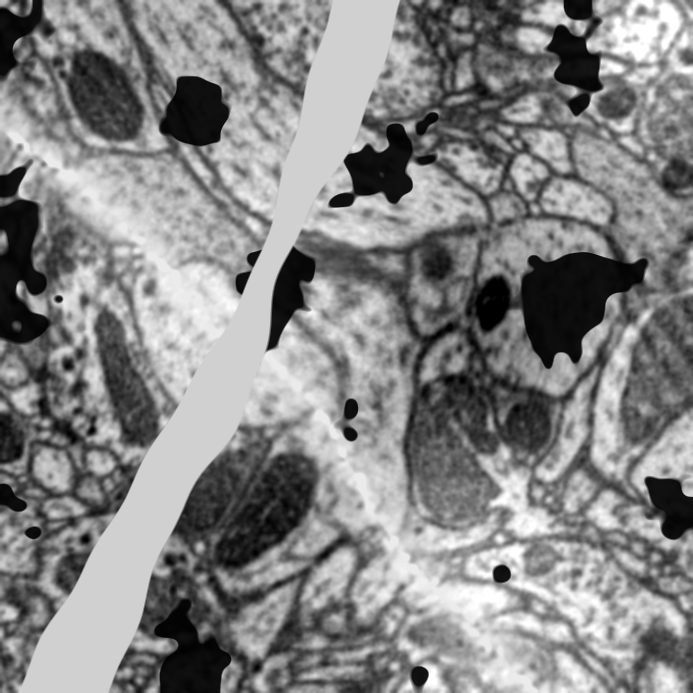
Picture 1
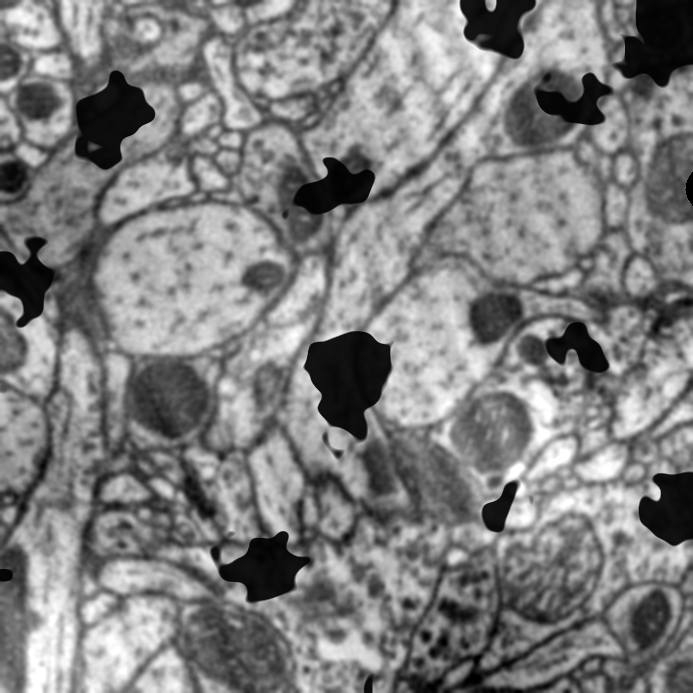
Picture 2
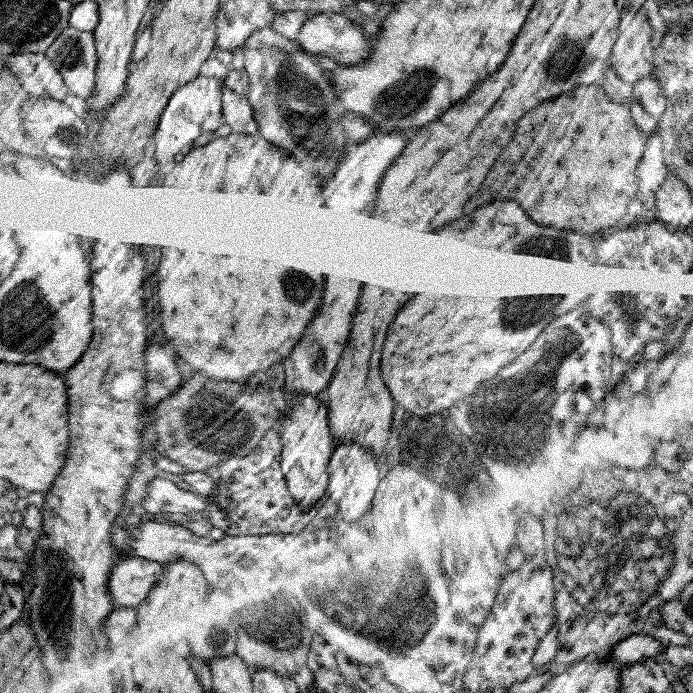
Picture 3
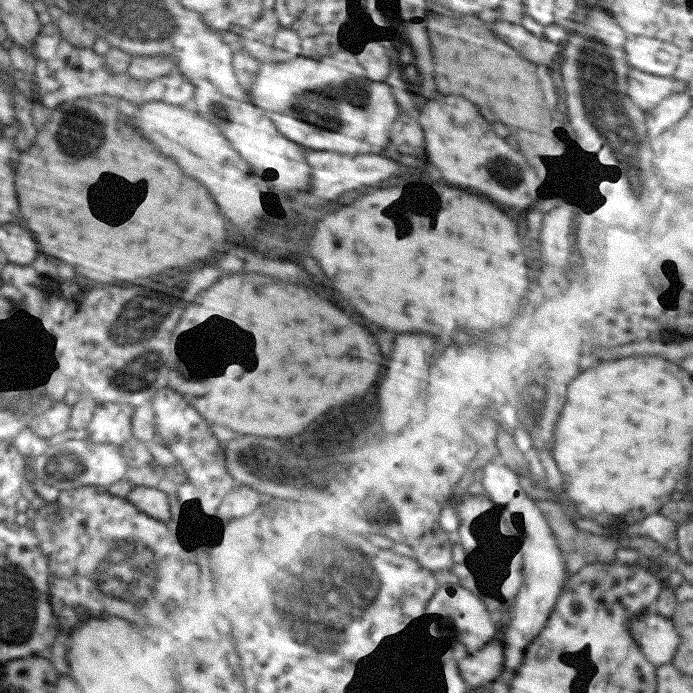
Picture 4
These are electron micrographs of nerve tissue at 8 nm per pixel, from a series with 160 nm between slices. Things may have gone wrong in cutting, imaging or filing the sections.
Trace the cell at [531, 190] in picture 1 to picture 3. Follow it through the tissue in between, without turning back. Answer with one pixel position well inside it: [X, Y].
[239, 115]

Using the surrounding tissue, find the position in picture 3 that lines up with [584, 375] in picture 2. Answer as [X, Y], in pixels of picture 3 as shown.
[615, 359]

